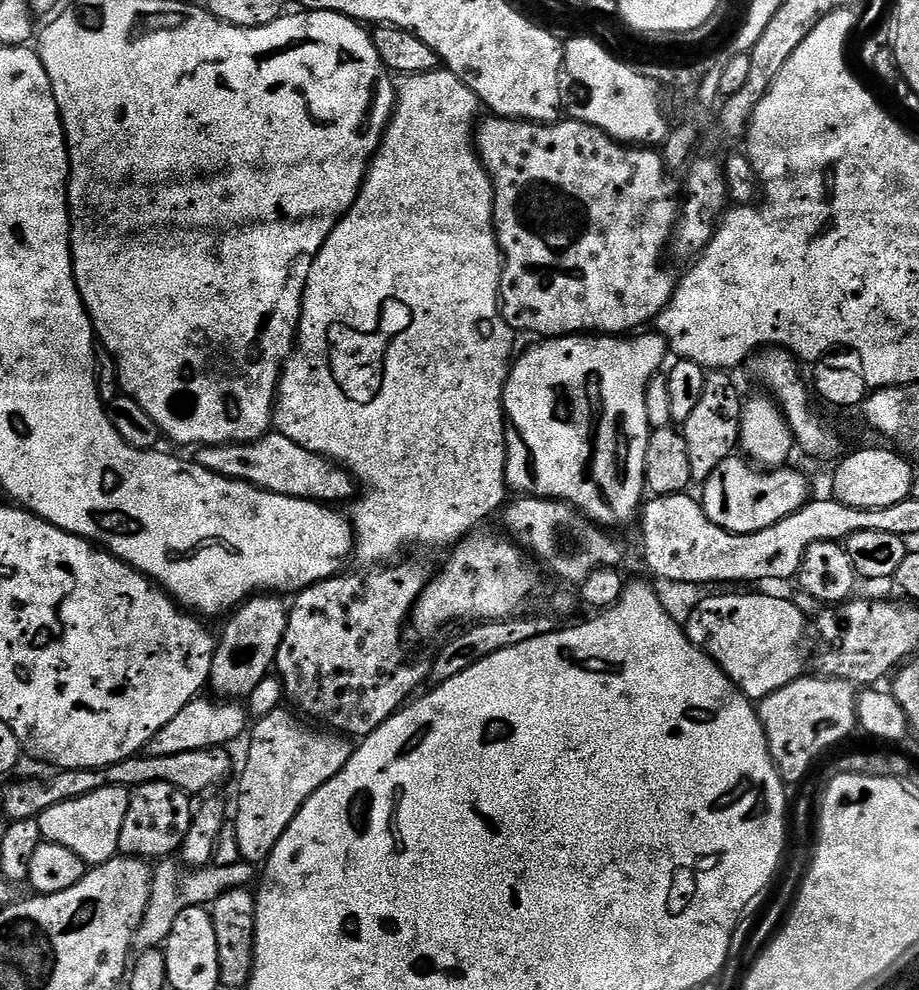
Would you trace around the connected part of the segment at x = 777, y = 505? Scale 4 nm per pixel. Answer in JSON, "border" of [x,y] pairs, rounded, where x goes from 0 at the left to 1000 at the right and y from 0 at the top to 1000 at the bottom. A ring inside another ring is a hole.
{"border":[[[799,459],[790,467],[786,467],[786,471],[781,471],[781,475],[777,475],[777,479],[773,479],[773,483],[764,490],[766,518],[782,533],[803,539],[816,539],[825,535],[834,535],[834,531],[842,531],[847,527],[851,527],[851,523],[867,517],[881,504],[878,483],[871,477],[861,477],[860,474],[861,472],[854,471],[843,475],[824,475],[816,471],[813,464]]]}

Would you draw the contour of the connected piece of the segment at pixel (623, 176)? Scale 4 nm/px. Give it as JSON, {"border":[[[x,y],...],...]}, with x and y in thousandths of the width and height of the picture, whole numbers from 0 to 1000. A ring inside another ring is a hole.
{"border":[[[532,116],[531,121],[523,120],[516,134],[516,148],[521,157],[522,162],[527,166],[527,170],[531,173],[531,179],[535,182],[535,195],[538,196],[538,212],[535,213],[535,225],[540,227],[540,243],[544,249],[544,258],[546,260],[546,270],[544,272],[544,316],[548,324],[555,328],[563,336],[580,335],[583,341],[608,341],[612,339],[621,339],[624,337],[688,337],[700,327],[708,328],[714,320],[718,318],[718,314],[731,304],[731,298],[736,295],[738,286],[737,280],[731,280],[729,276],[723,272],[723,255],[728,254],[731,244],[731,233],[736,230],[736,222],[740,219],[741,203],[738,201],[738,182],[734,182],[727,173],[728,167],[725,165],[721,157],[717,153],[711,152],[705,147],[684,147],[676,145],[675,142],[664,139],[655,131],[651,131],[646,127],[642,127],[632,121],[624,121],[621,119],[610,119],[604,125],[582,125],[576,121],[553,121],[548,117]]]}

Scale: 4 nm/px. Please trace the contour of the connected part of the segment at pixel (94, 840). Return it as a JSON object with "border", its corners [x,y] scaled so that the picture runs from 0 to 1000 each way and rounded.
{"border":[[[112,796],[102,802],[89,802],[76,810],[63,810],[42,824],[44,843],[53,853],[78,859],[92,874],[103,875],[124,868],[131,859],[133,829],[137,826],[137,814],[141,800],[137,796]]]}

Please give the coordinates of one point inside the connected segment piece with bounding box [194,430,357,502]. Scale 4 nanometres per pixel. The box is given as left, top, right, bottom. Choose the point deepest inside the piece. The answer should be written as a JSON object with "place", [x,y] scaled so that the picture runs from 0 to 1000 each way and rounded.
{"place":[298,469]}

